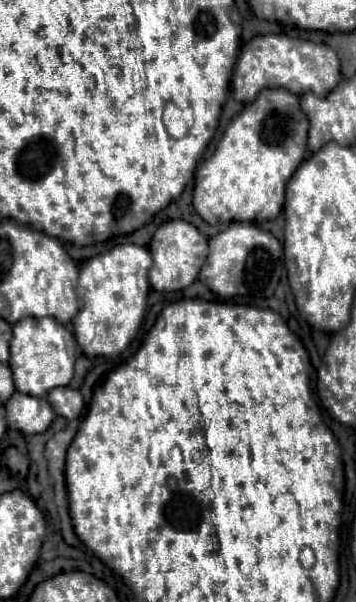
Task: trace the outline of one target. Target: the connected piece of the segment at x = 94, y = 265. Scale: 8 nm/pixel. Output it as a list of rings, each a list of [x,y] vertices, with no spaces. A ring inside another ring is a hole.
[[[119,244],[111,248],[107,254],[99,254],[85,260],[81,264],[79,272],[79,284],[77,284],[77,297],[83,297],[83,308],[73,318],[73,332],[77,338],[77,344],[85,352],[85,356],[119,356],[125,348],[128,348],[137,336],[142,325],[149,294],[149,280],[147,272],[151,266],[151,254],[145,246],[137,244]]]

